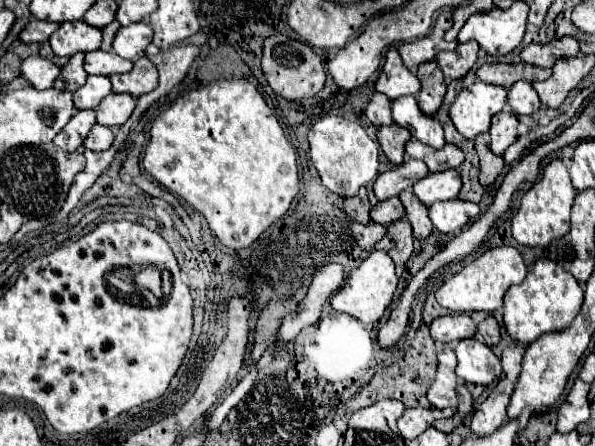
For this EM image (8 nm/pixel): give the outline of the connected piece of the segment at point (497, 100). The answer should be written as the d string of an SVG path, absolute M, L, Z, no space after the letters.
M475 81L471 87L463 89L457 95L455 103L449 109L449 117L463 137L473 139L479 133L489 131L491 117L499 113L505 103L507 103L505 87Z

